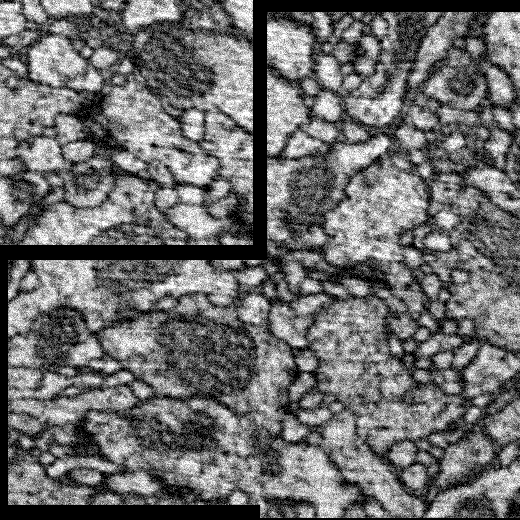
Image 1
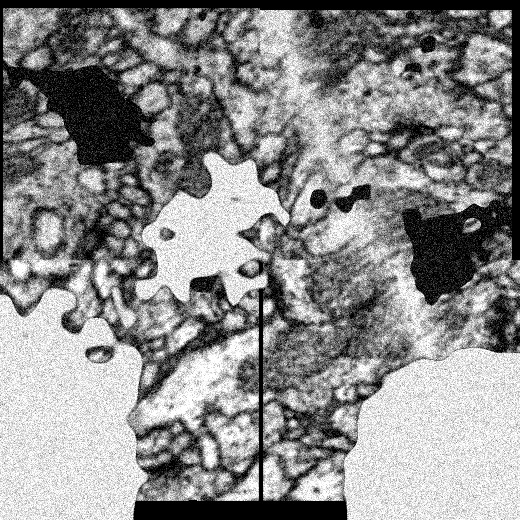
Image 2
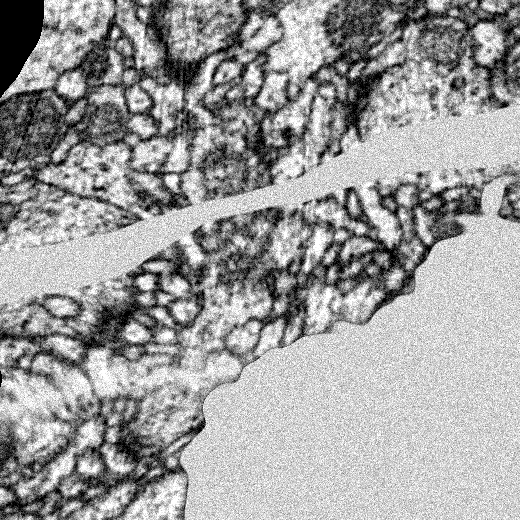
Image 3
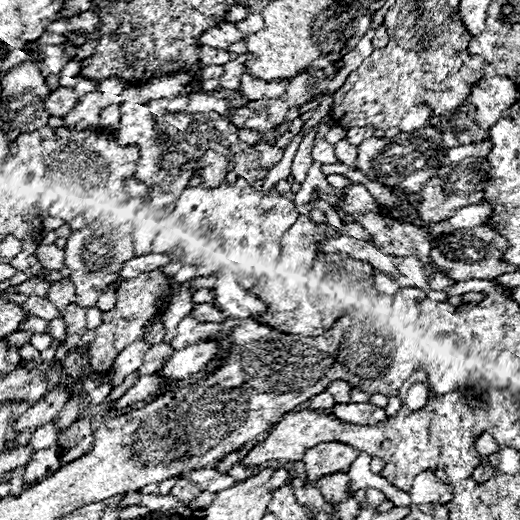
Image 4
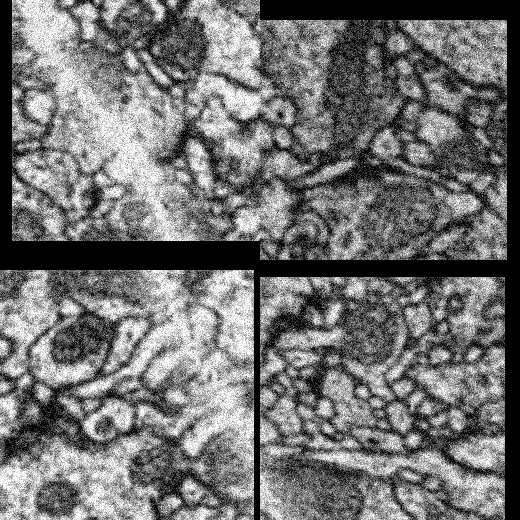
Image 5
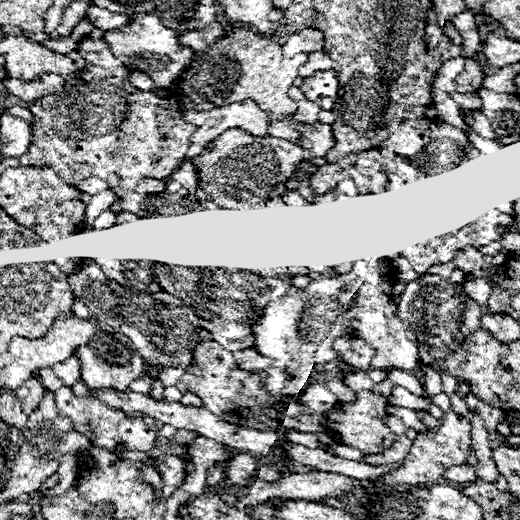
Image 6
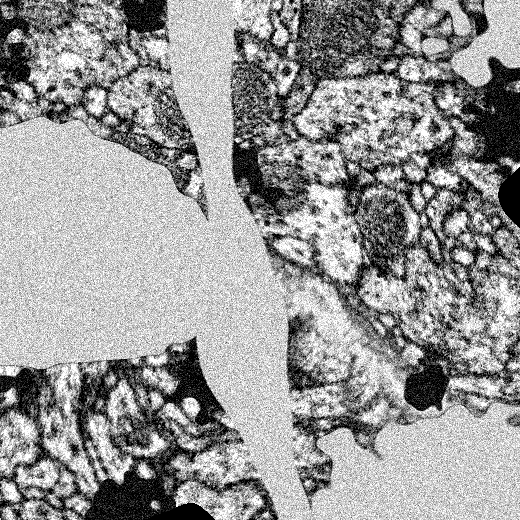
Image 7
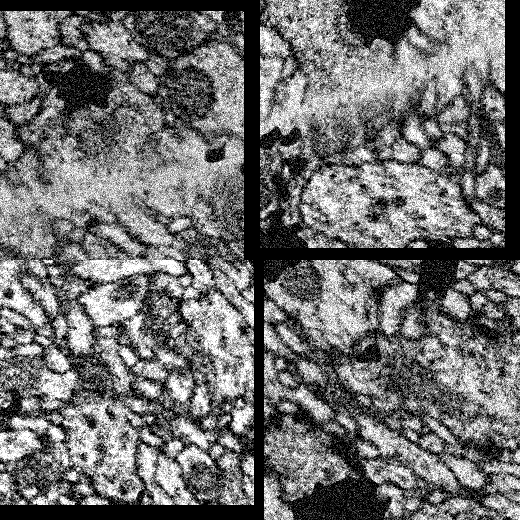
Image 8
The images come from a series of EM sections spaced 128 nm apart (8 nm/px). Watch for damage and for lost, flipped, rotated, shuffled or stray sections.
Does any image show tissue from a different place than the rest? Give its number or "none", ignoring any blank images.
none

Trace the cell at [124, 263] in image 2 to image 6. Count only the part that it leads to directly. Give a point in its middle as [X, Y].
[429, 456]

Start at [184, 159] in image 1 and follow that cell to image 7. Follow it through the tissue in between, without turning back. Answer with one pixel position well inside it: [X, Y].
[63, 32]

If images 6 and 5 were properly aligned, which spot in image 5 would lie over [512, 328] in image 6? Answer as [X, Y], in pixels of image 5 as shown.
[449, 345]

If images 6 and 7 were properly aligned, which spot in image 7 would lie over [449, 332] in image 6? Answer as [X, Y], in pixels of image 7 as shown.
[393, 253]

